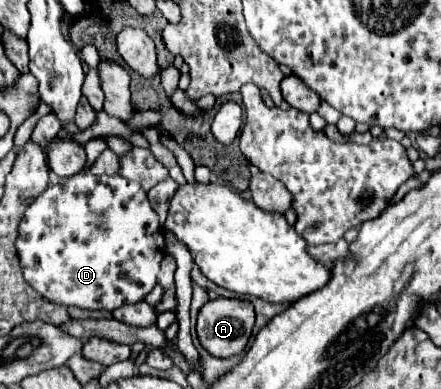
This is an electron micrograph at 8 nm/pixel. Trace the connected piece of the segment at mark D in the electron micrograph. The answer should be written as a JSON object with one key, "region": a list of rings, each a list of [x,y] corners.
{"region":[[[90,172],[86,174],[76,174],[66,178],[64,182],[50,186],[44,194],[40,194],[26,210],[22,222],[20,222],[20,234],[16,240],[16,248],[18,248],[18,256],[20,256],[20,264],[22,264],[22,272],[26,282],[40,292],[46,300],[56,302],[56,304],[64,304],[64,306],[78,306],[78,308],[88,308],[88,310],[108,310],[112,312],[114,308],[120,308],[122,304],[134,304],[144,300],[144,296],[156,286],[156,276],[160,270],[160,262],[164,258],[164,234],[160,234],[160,222],[158,222],[158,214],[152,210],[146,192],[142,188],[138,188],[138,184],[122,178],[122,176],[94,176]]]}

